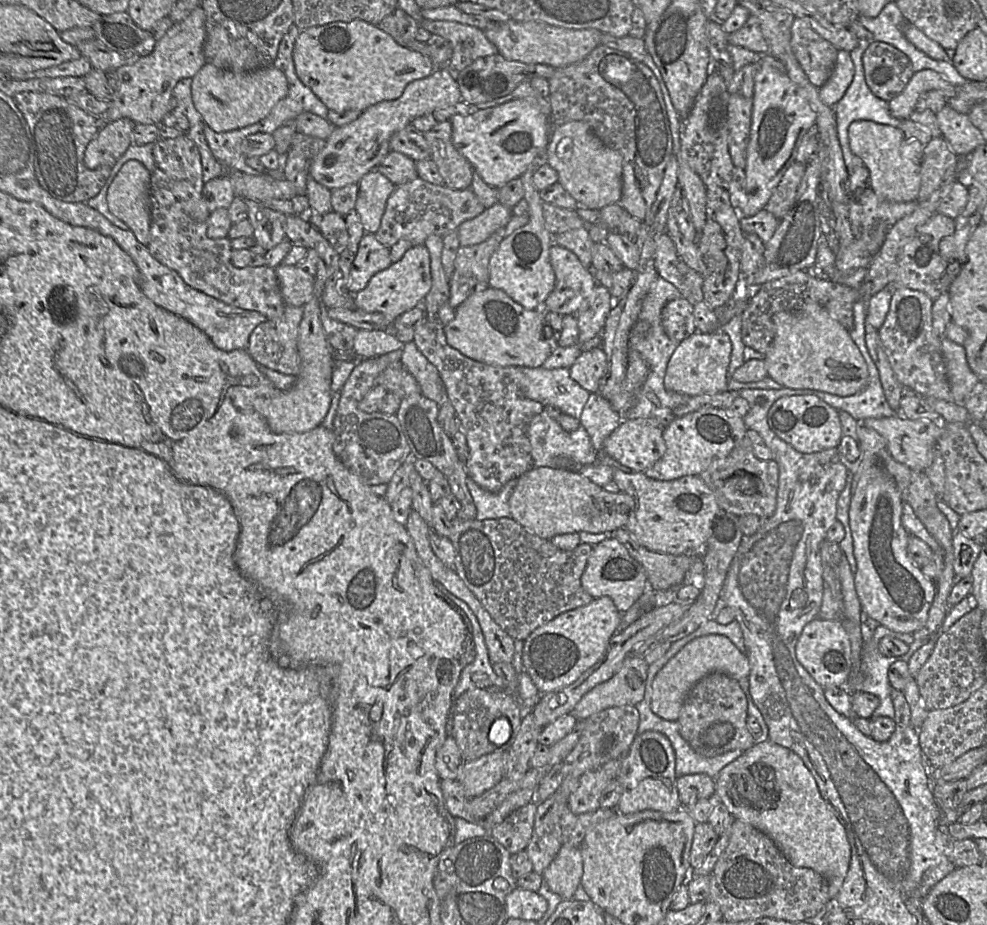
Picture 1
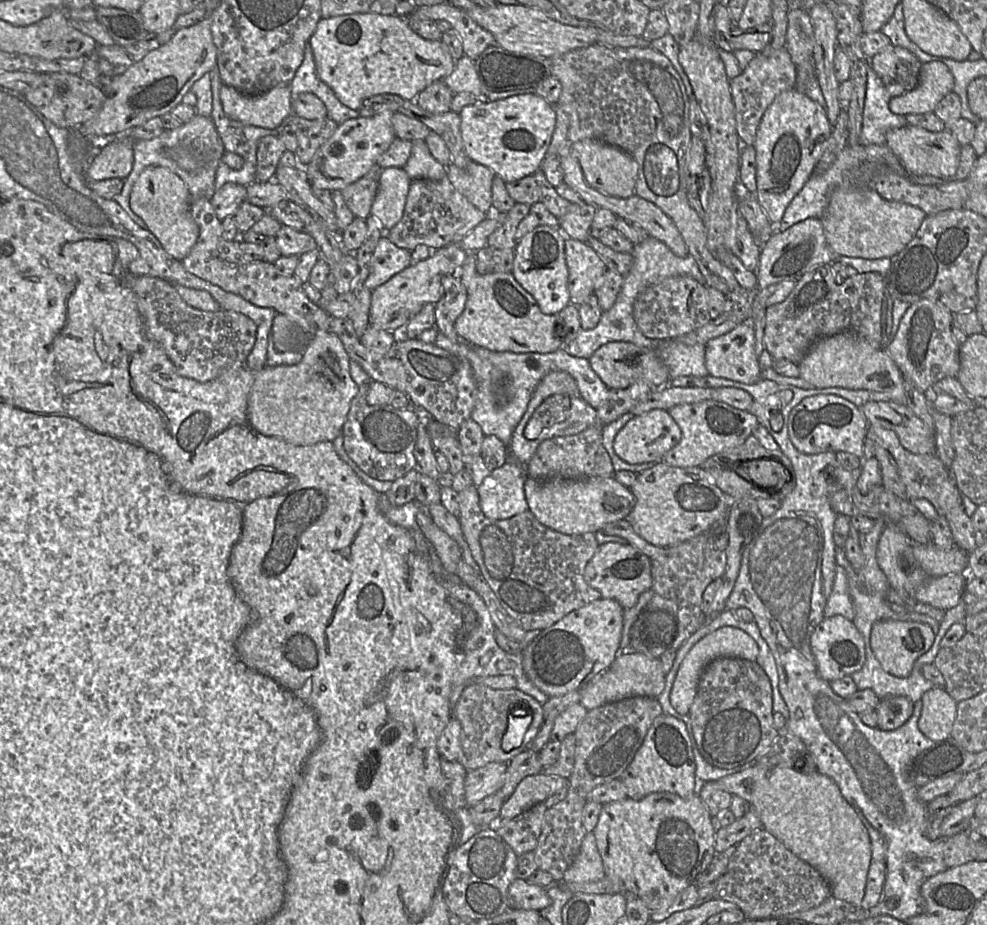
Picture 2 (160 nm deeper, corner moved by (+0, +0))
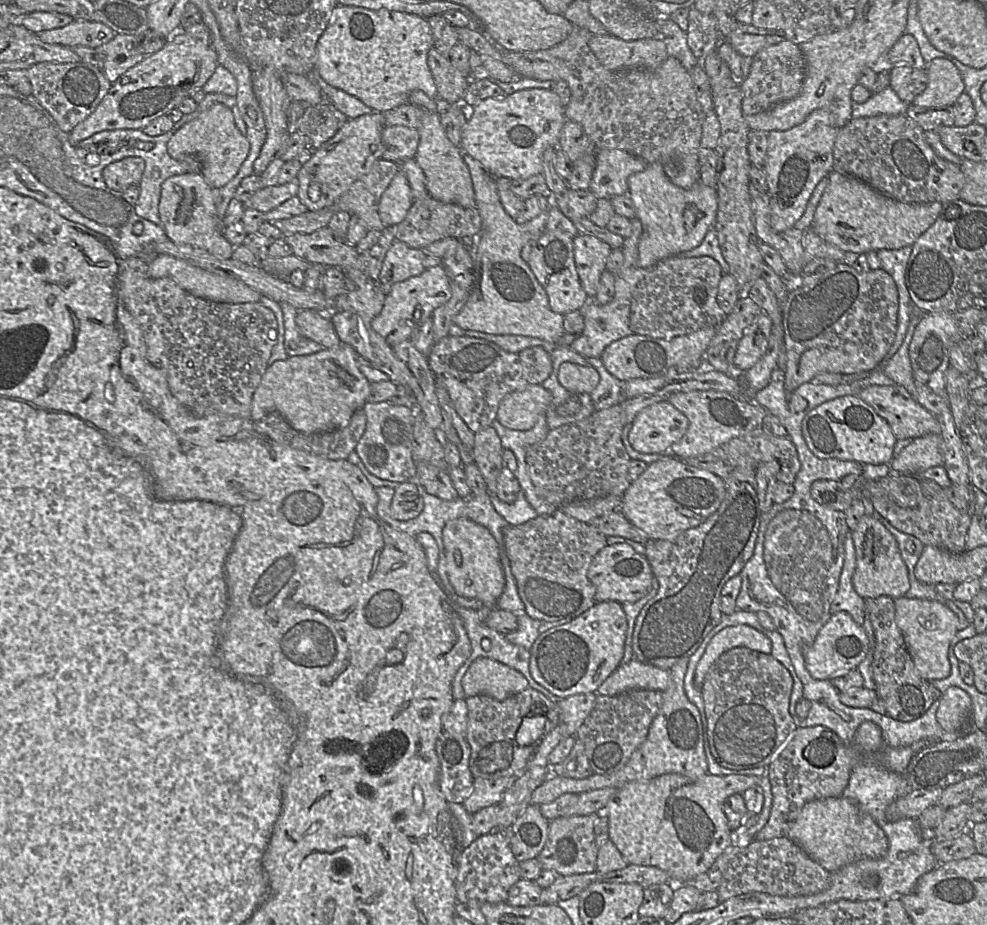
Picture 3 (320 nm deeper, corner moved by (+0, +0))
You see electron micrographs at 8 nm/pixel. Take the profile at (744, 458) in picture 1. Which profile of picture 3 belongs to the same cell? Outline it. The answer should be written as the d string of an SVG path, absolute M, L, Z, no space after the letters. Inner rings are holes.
M761 426L743 436L733 438L710 452L699 456L679 457L675 456L670 450L663 452L663 454L677 458L683 463L710 471L723 480L725 480L740 463L744 463L745 461L769 462L777 460L780 464L780 470L776 475L779 483L793 484L800 470L800 460L797 450L790 438L788 436L777 437L771 435L763 430Z

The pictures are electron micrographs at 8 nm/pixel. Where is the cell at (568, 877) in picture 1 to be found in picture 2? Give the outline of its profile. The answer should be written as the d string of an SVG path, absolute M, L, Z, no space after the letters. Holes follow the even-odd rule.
M586 833L580 851L571 866L565 871L562 884L596 882L605 878L601 856L598 852L595 837Z

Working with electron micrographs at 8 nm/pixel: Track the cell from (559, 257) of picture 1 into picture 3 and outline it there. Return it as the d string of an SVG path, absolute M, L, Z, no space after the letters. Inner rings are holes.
M578 233L573 237L576 271L580 283L589 297L596 294L600 277L606 269L612 248L591 234Z

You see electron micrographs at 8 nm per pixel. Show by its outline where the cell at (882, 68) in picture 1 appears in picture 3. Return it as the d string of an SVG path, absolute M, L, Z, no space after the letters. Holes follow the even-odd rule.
M888 66L890 86L901 100L911 104L921 94L928 83L926 71L911 66Z

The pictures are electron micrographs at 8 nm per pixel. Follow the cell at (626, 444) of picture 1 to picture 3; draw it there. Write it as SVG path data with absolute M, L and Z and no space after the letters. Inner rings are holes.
M668 400L644 408L631 424L628 441L643 454L660 454L686 433L688 418Z

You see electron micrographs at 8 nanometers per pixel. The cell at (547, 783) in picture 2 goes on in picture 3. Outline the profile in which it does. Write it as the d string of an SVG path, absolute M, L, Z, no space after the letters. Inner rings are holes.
M684 657L668 671L668 686L662 693L662 705L653 719L647 737L634 751L626 765L609 775L591 775L584 779L557 776L545 780L531 795L530 805L551 803L566 793L581 793L603 788L620 788L631 782L648 781L664 774L680 774L697 779L707 773L703 727L698 708L690 702L684 690L684 678L689 658Z

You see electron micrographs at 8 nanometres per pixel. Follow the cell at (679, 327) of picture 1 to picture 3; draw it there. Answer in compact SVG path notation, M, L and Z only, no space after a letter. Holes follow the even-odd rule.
M673 255L659 261L638 283L630 306L630 328L634 334L671 339L707 327L718 328L726 314L717 303L720 279L724 275L720 264L711 257L681 257Z

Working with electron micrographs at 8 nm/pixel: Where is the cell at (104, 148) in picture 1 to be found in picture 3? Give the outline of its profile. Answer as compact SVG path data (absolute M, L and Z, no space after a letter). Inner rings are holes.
M128 157L106 166L102 177L110 189L123 193L130 186L139 186L144 170L142 158Z

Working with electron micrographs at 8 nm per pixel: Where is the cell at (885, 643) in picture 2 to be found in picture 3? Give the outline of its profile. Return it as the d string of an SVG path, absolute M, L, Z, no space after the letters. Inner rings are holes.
M899 597L895 599L895 620L919 677L928 681L947 678L952 670L949 660L950 643L959 630L957 614L936 600Z

